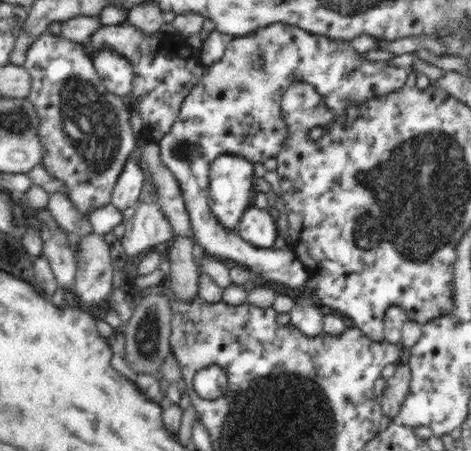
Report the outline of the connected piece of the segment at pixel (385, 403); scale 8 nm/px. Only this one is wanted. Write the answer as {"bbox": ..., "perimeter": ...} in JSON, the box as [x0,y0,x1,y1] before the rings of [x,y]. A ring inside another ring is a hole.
{"bbox":[380,364,411,422],"perimeter":[[[399,364],[392,377],[386,380],[380,405],[384,415],[388,416],[392,422],[399,415],[402,405],[410,390],[411,368],[408,364]]]}

